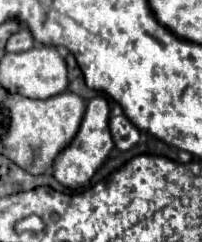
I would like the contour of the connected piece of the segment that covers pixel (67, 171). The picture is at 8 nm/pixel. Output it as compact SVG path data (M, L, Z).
M96 96L88 102L84 120L80 124L80 130L76 134L76 138L72 140L72 144L56 158L54 162L54 178L68 190L78 190L90 184L92 176L104 166L104 162L108 160L110 152L114 150L114 142L110 136L110 128L108 128L108 118L110 118L110 108L106 98Z

